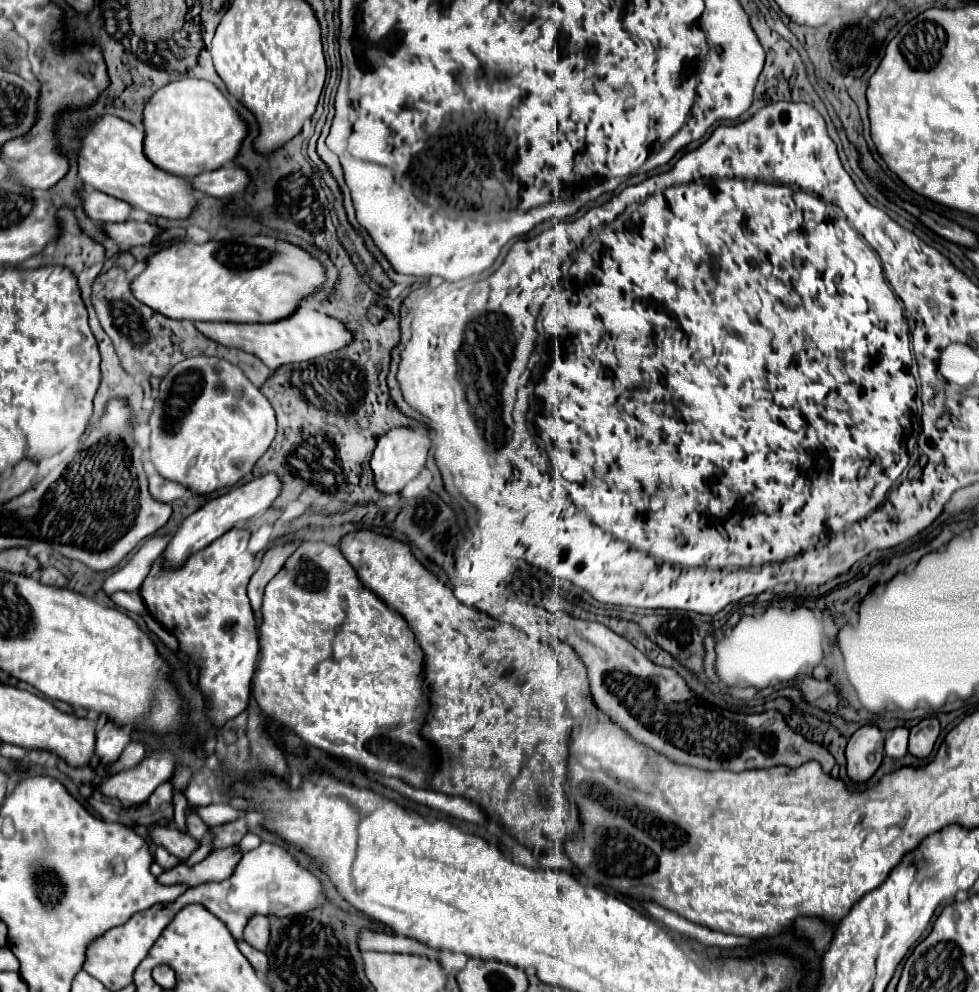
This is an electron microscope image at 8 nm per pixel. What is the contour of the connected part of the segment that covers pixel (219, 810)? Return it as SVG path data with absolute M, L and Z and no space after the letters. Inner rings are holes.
M210 803L210 805L202 805L202 807L194 807L194 811L208 827L222 825L222 823L228 823L228 821L234 821L240 817L238 807L230 805L230 803Z

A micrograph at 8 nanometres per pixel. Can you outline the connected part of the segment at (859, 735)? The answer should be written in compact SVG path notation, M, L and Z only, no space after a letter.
M878 727L858 729L846 747L846 769L854 783L866 783L882 763L884 739Z

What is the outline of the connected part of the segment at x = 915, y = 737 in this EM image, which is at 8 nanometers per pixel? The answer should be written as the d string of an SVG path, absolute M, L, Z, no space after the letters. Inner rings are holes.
M930 717L930 719L924 719L920 721L918 725L914 725L910 729L910 741L908 741L908 753L912 757L918 757L918 759L926 759L936 743L940 735L940 723L938 719Z

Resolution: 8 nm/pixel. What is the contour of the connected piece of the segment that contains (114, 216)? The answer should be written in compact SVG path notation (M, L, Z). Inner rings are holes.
M78 189L76 193L82 201L84 213L94 223L120 223L128 219L128 213L130 213L128 203L116 197L108 197L106 193L100 193L94 189Z

